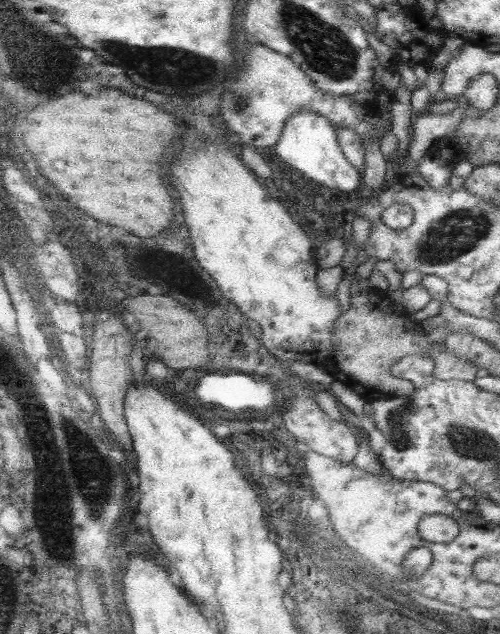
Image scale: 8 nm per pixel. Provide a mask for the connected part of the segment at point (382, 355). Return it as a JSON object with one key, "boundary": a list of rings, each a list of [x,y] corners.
{"boundary":[[[349,299],[349,309],[343,311],[333,324],[331,350],[333,356],[333,376],[353,388],[364,401],[387,400],[407,396],[413,392],[413,385],[390,374],[395,361],[403,356],[423,353],[431,358],[433,376],[436,379],[449,379],[473,382],[477,370],[473,363],[445,351],[442,342],[431,342],[423,333],[420,321],[403,316],[381,316],[381,310],[371,300]]]}

